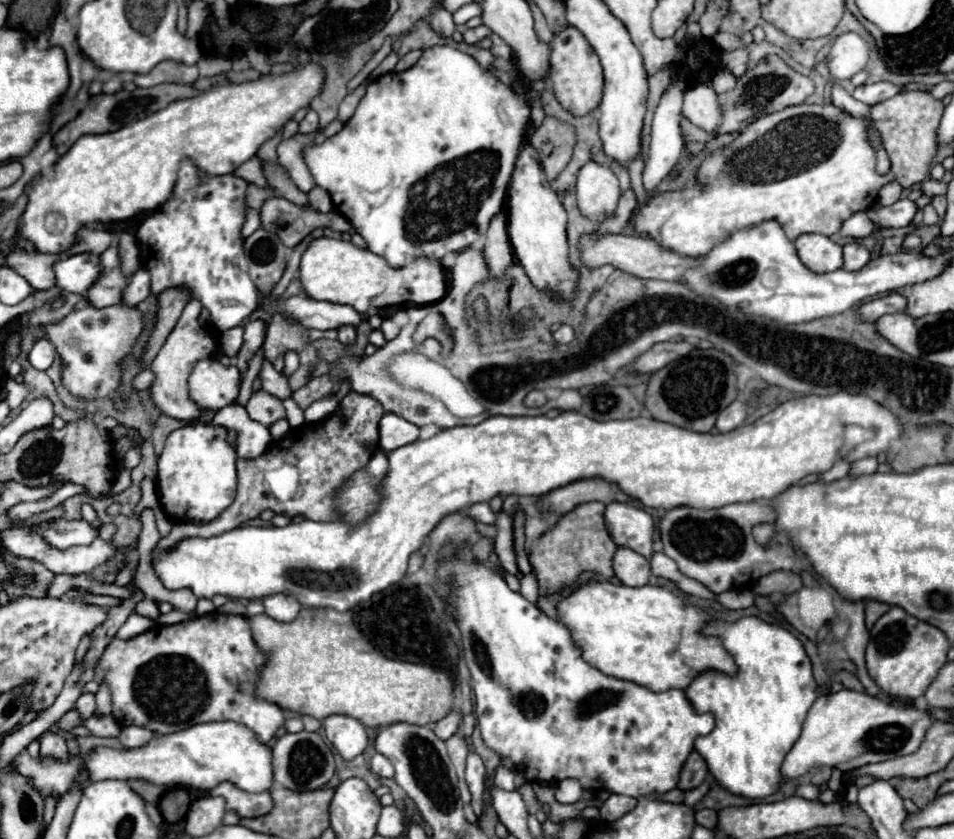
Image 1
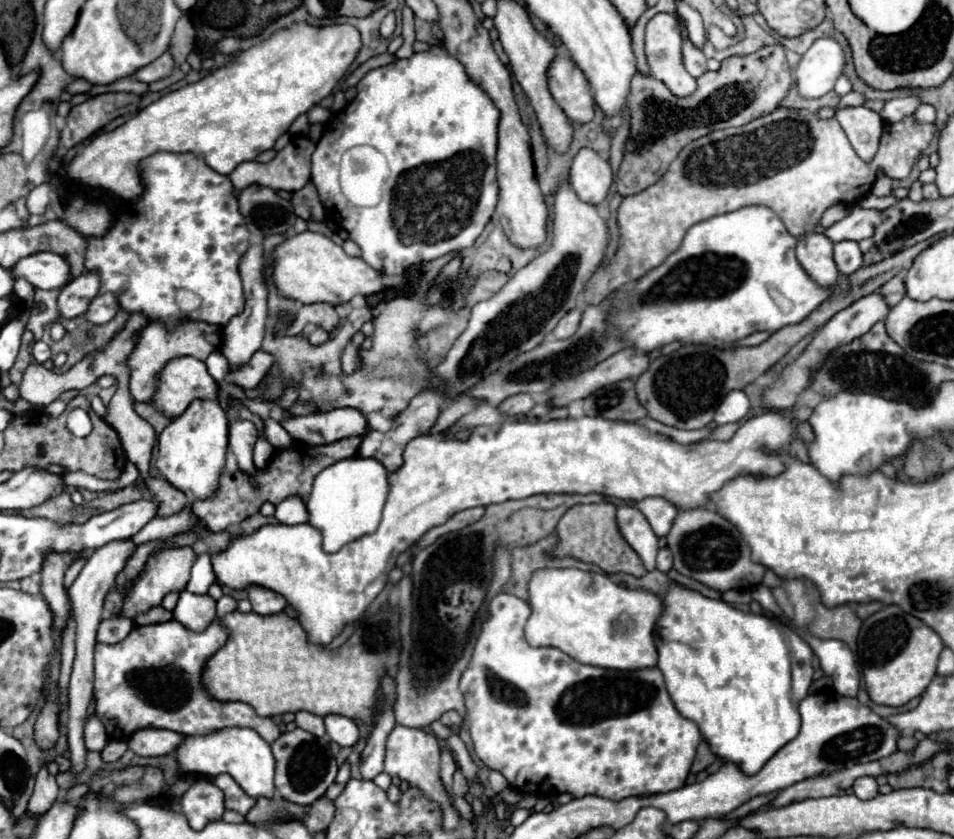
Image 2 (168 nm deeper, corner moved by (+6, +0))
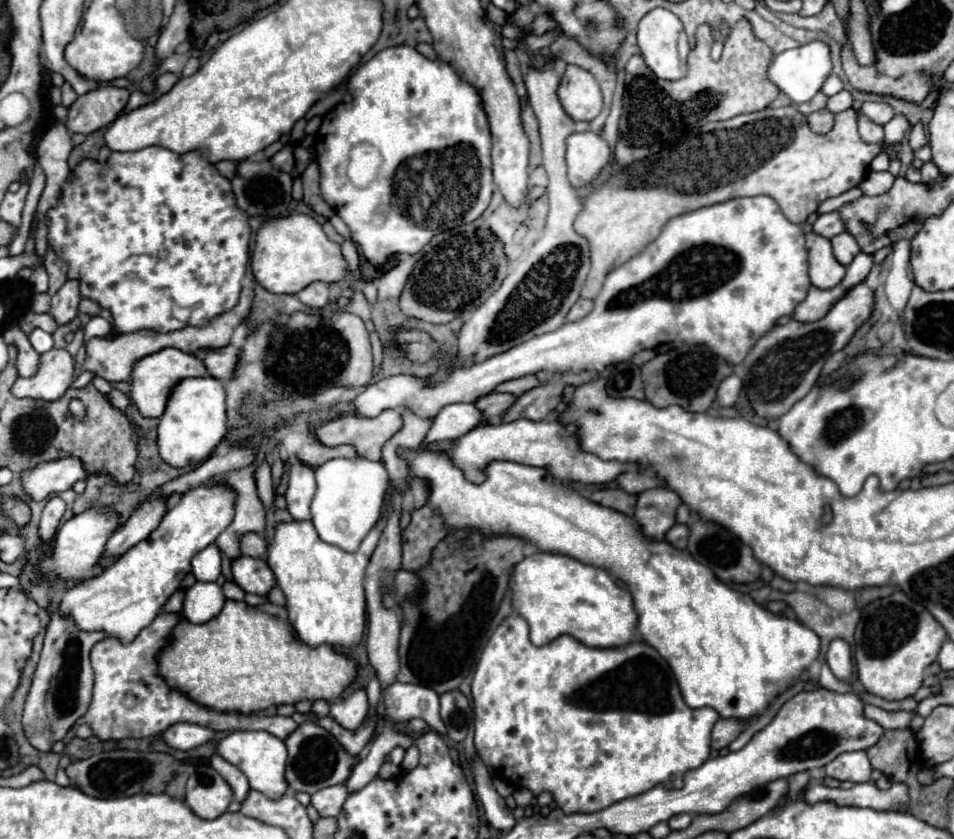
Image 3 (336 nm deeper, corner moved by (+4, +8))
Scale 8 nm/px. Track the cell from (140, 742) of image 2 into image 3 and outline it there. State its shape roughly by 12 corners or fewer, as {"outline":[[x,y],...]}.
{"outline":[[174,723],[160,739],[172,749],[194,749],[214,731],[194,723]]}

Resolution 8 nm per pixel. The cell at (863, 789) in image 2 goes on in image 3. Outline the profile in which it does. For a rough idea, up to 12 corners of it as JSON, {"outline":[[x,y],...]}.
{"outline":[[866,751],[838,755],[824,773],[838,781],[866,783]]}

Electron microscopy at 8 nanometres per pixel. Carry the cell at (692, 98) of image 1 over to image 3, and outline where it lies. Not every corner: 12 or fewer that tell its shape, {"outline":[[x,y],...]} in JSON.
{"outline":[[652,9],[638,47],[660,79],[682,79],[690,53],[682,21]]}

